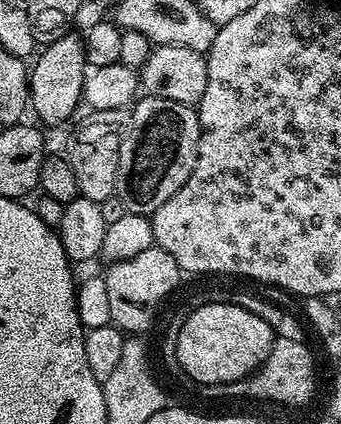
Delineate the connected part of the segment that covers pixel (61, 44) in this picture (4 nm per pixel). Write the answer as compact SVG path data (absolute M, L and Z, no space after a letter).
M65 35L62 39L53 39L42 49L41 56L39 55L40 51L27 71L29 77L27 103L31 111L42 119L40 120L42 124L61 123L64 119L71 118L77 103L79 105L82 102L82 85L87 71L82 36Z

